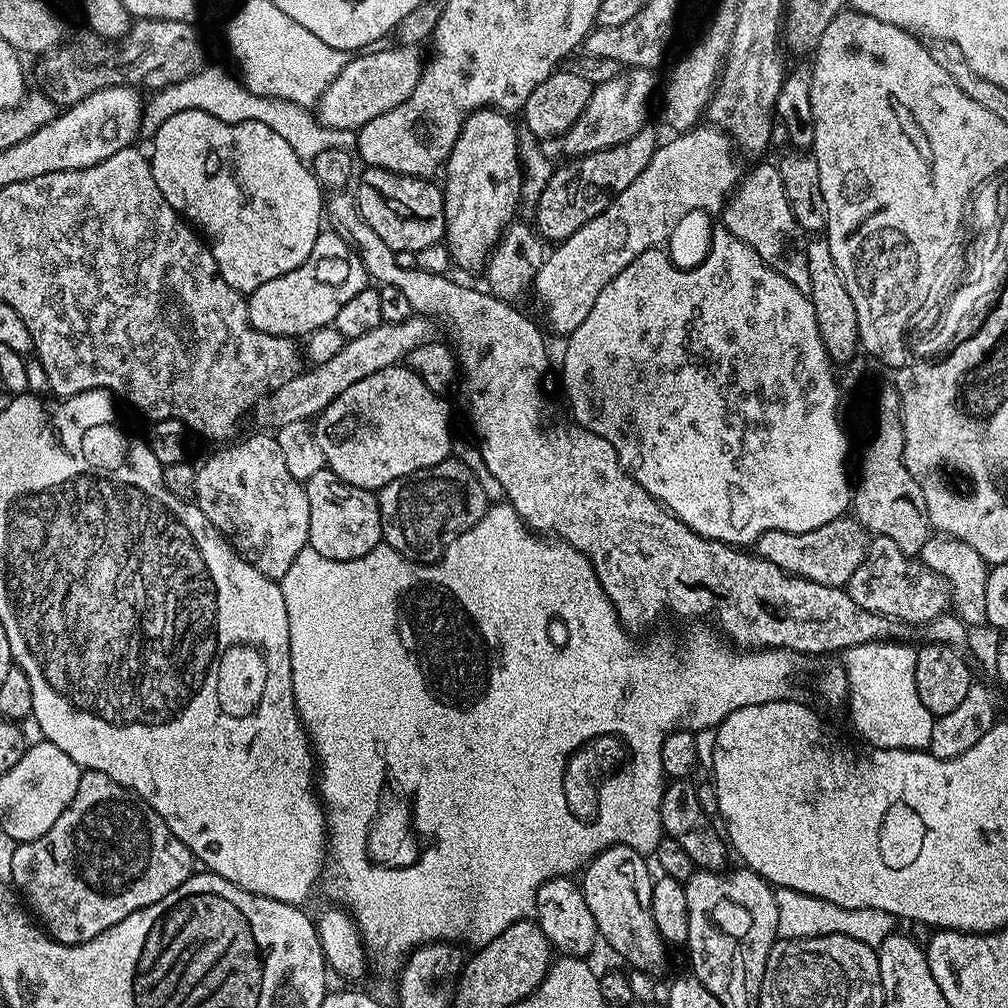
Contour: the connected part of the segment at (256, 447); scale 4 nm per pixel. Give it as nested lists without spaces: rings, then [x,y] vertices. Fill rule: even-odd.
[[[256,435],[260,436],[248,436],[237,444],[229,443],[224,446],[229,448],[214,453],[204,465],[201,463],[197,467],[194,503],[242,559],[250,562],[254,570],[266,574],[266,578],[279,582],[286,570],[294,566],[294,558],[298,558],[301,550],[308,547],[310,502],[306,502],[303,483],[290,474],[286,461],[282,459],[282,450],[278,450],[275,435]]]

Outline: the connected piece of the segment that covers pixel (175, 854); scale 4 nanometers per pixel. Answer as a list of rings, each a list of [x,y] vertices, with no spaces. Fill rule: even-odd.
[[[84,770],[74,798],[70,806],[62,810],[58,822],[54,822],[42,838],[17,843],[11,863],[11,883],[52,939],[59,944],[81,944],[98,938],[98,934],[110,930],[110,926],[118,926],[122,918],[130,918],[130,914],[154,906],[154,902],[166,898],[170,890],[178,890],[182,882],[194,875],[192,864],[194,857],[190,849],[142,797],[135,796],[106,774]]]

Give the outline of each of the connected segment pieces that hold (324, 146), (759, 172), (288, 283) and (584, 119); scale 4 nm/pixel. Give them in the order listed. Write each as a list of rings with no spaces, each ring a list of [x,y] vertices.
[[[204,66],[199,72],[192,73],[184,81],[174,82],[165,88],[155,89],[152,96],[147,97],[143,105],[143,131],[155,134],[158,126],[166,122],[166,118],[174,118],[174,114],[182,114],[182,110],[202,110],[222,122],[237,124],[238,122],[262,122],[262,126],[270,126],[274,134],[286,138],[290,142],[290,150],[298,154],[298,158],[311,162],[322,154],[322,150],[346,150],[356,152],[357,133],[351,128],[331,128],[320,123],[307,107],[294,102],[286,102],[269,96],[254,94],[235,75],[232,76],[224,68]]]
[[[775,163],[760,164],[757,168],[747,169],[746,175],[736,186],[736,191],[728,197],[722,209],[722,227],[730,230],[734,238],[746,242],[786,282],[798,286],[798,290],[810,290],[810,269],[806,267],[805,233],[796,236],[798,222],[792,224],[794,214],[791,213],[790,202],[786,200],[781,175]]]
[[[324,230],[314,242],[310,258],[306,258],[298,270],[290,270],[290,274],[282,274],[282,278],[274,278],[270,282],[262,282],[258,290],[250,293],[247,297],[248,317],[259,332],[307,338],[320,328],[335,325],[338,310],[342,310],[345,302],[350,302],[358,290],[369,287],[369,284],[370,277],[362,266],[362,258],[352,245],[336,232]]]
[[[624,68],[616,77],[595,85],[590,94],[590,102],[586,102],[586,110],[582,110],[578,122],[574,122],[574,126],[564,132],[562,143],[565,157],[585,156],[634,138],[634,134],[645,127],[648,99],[656,88],[656,75],[650,68]]]

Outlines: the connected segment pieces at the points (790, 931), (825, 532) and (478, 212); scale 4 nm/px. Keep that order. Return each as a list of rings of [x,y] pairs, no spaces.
[[[776,888],[778,902],[778,930],[777,937],[781,940],[801,940],[815,936],[829,936],[842,934],[850,938],[858,938],[858,942],[866,942],[866,946],[877,950],[886,942],[886,938],[897,931],[897,917],[890,915],[886,910],[877,908],[843,908],[834,906],[834,902],[826,902],[817,896],[802,894],[798,890]]]
[[[845,514],[839,520],[826,522],[826,526],[818,526],[818,530],[766,530],[766,534],[756,539],[754,552],[766,562],[774,562],[774,566],[778,566],[783,572],[789,572],[791,576],[822,582],[822,586],[844,588],[850,582],[850,574],[858,570],[869,539],[869,533],[860,521]]]
[[[479,108],[466,118],[452,152],[443,165],[444,180],[444,235],[448,246],[448,255],[453,265],[460,268],[485,267],[493,248],[500,241],[504,229],[513,223],[516,207],[522,204],[522,161],[520,158],[519,137],[512,125],[513,117],[501,112],[499,108]]]

